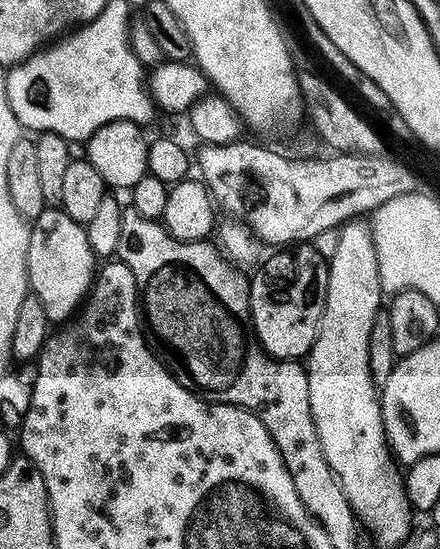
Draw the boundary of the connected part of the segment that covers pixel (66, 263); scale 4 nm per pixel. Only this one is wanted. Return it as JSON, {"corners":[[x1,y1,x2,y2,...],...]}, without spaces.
{"corners":[[59,206,44,207,41,215,34,217,30,229,27,251,27,283,30,291,39,299,41,306,45,306,48,321,66,321,82,305,97,271,97,257,89,246,87,229,84,225,73,222,73,218,69,218,69,214,65,214]]}

